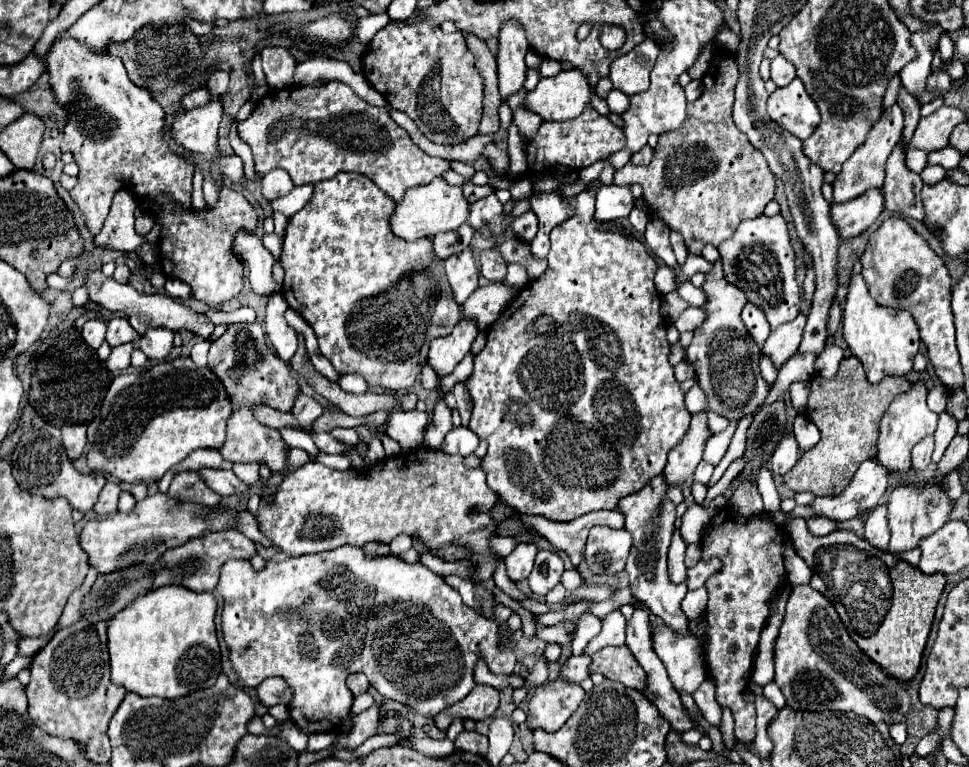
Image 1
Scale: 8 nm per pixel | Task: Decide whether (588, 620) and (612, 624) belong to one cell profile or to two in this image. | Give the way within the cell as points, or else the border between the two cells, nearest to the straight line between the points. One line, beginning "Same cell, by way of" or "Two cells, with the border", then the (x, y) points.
Two cells, with the border (584, 653), (585, 648), (589, 645), (589, 642), (595, 636), (598, 636), (600, 634), (600, 631), (602, 630), (602, 620)

